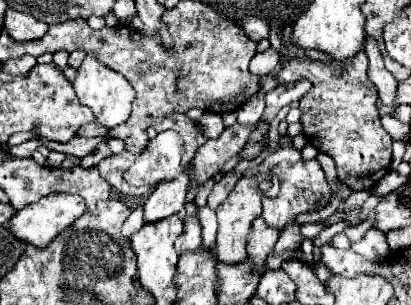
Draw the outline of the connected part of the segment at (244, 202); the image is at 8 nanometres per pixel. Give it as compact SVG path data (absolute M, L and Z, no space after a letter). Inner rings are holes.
M258 173L256 177L240 177L236 187L232 189L232 193L226 197L224 205L220 205L216 209L218 215L218 237L216 237L216 257L222 263L240 263L246 259L246 239L248 239L248 231L250 225L256 217L260 217L262 213L262 197L276 197L280 191L280 181L276 181L276 177L272 177L272 173ZM262 181L270 181L270 189L268 191L260 191L260 183Z

